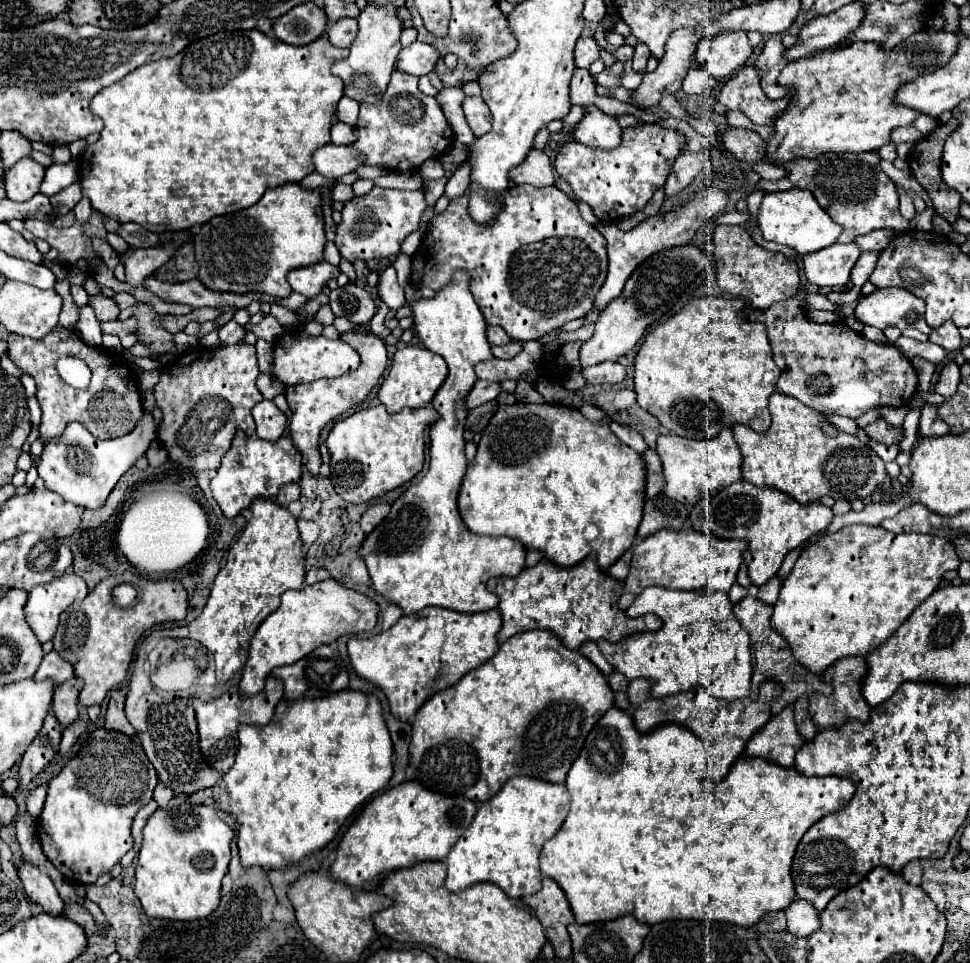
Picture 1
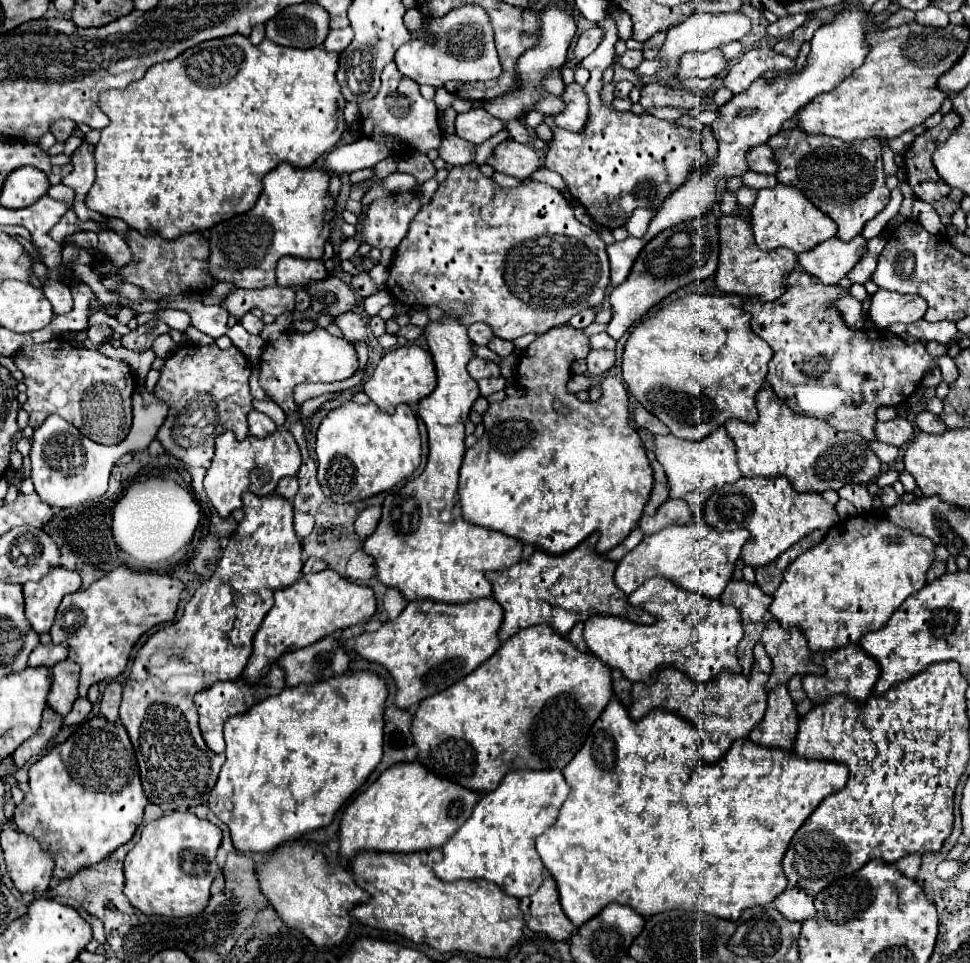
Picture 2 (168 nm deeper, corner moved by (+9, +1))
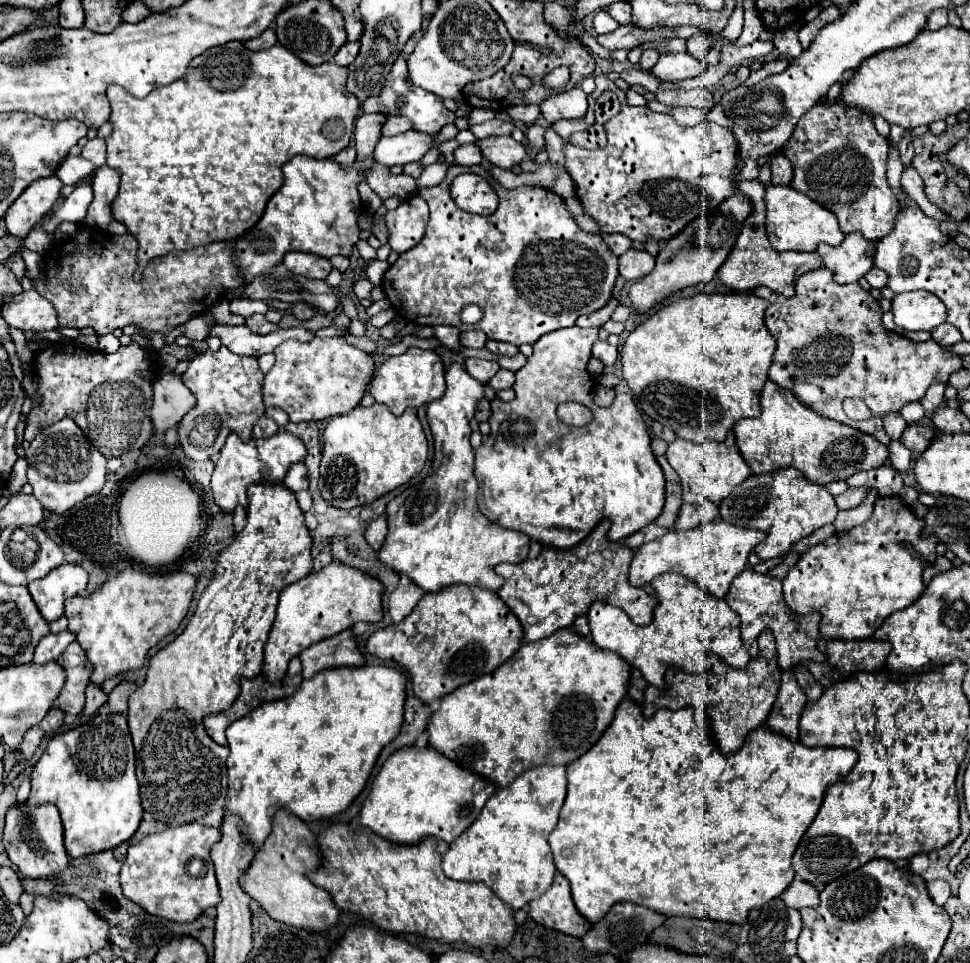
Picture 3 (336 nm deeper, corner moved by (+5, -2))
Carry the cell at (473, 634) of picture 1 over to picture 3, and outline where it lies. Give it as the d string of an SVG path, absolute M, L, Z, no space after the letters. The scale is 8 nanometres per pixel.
M452 585L436 593L426 593L404 621L374 631L366 649L380 659L392 659L402 665L412 675L416 697L432 703L460 685L492 673L518 651L522 637L518 617L512 615L494 591Z

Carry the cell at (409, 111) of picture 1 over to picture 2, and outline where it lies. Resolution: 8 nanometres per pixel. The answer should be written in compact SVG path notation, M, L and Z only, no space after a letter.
M390 62L384 72L382 72L382 86L380 92L368 100L368 102L360 102L360 128L364 136L374 136L374 134L382 134L382 136L396 136L396 140L400 140L402 146L408 146L408 150L426 154L432 148L438 148L442 142L442 130L438 124L438 108L434 104L434 100L424 100L418 92L418 84L412 82L410 78L404 78L398 70L396 64Z

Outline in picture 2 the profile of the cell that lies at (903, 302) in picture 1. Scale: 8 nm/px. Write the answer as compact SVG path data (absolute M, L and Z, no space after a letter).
M882 288L870 296L868 316L878 328L916 322L924 316L924 312L926 312L926 302L920 296L890 292Z

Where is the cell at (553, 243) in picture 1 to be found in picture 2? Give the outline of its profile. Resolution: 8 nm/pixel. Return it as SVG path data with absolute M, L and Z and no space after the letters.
M466 164L466 166L454 166L448 172L448 178L438 186L436 194L432 196L432 202L422 206L420 212L416 214L416 218L410 222L410 230L406 234L406 238L400 242L400 246L396 248L396 256L388 268L388 292L402 304L406 306L438 306L440 310L452 310L460 320L466 322L466 326L472 326L474 322L486 322L494 336L502 338L502 340L516 340L518 336L524 336L528 332L546 332L550 328L556 326L564 326L574 314L598 306L604 300L604 292L608 286L608 256L604 252L604 242L600 240L600 236L586 224L578 222L574 216L574 210L570 206L570 202L552 186L544 184L544 182L536 182L536 180L528 180L528 182L520 182L516 188L504 188L500 190L490 178L486 178L484 174L480 174L476 164Z

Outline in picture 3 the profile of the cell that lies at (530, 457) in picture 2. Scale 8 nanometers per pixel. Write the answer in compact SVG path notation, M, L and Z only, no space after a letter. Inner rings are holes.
M568 327L568 329L560 329L560 331L552 331L552 333L546 333L544 337L540 337L540 341L536 341L532 345L534 353L528 357L528 363L516 371L516 383L514 383L514 391L516 391L516 397L512 401L500 401L498 397L492 399L492 415L488 419L492 431L488 435L488 439L476 449L476 479L478 479L478 487L480 487L480 495L478 495L478 507L480 511L494 523L500 523L504 529L514 529L514 531L520 531L520 533L526 533L530 539L546 545L546 547L556 547L556 549L568 549L568 547L574 547L578 545L602 519L610 519L612 521L612 529L608 533L610 541L622 541L626 539L628 535L640 531L644 525L652 523L660 513L662 513L662 507L664 507L664 473L652 453L652 447L650 447L650 435L648 435L648 429L646 429L646 423L634 403L634 399L626 393L618 393L616 395L616 401L612 407L608 409L602 409L598 407L594 401L592 401L592 387L596 385L594 383L594 377L588 373L588 359L592 357L592 345L594 341L598 339L598 329L596 327L590 327L590 329L580 329L580 327ZM566 401L576 401L576 403L582 403L586 405L592 413L594 413L594 419L592 423L588 423L586 427L570 427L566 423L562 423L556 415L556 407L560 403L566 403Z

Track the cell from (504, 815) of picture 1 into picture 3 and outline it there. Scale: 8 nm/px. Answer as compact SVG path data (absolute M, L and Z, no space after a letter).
M540 765L522 773L508 787L498 789L484 805L480 817L450 845L442 859L442 869L450 879L456 881L482 881L486 883L504 903L514 909L522 909L532 899L544 895L554 879L556 865L548 845L548 835L558 823L558 813L566 797L566 769L562 765Z

